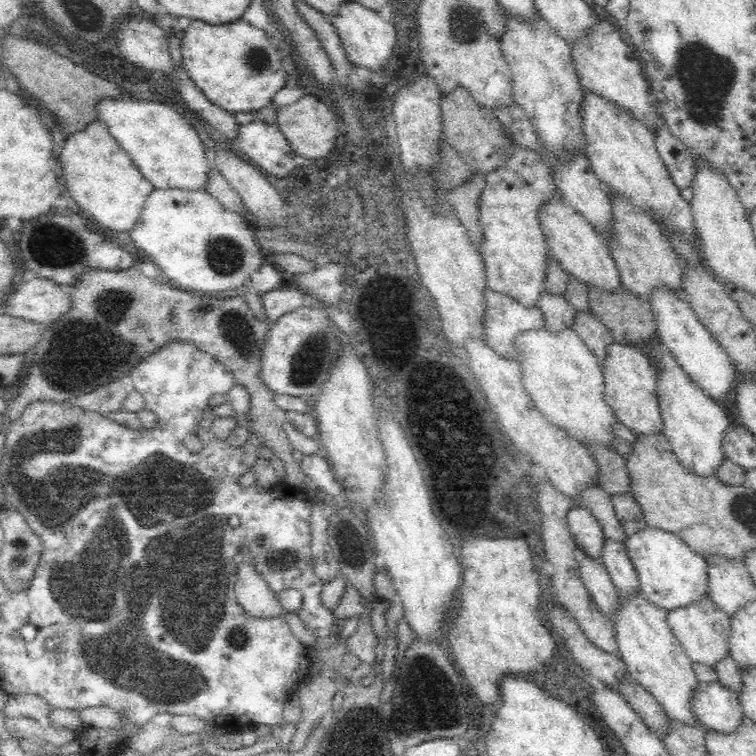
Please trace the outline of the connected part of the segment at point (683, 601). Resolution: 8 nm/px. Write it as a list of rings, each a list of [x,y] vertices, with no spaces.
[[[646,526],[638,534],[626,538],[626,550],[634,570],[638,572],[642,594],[664,610],[680,610],[684,606],[692,606],[710,598],[708,594],[708,572],[706,560],[698,552],[694,552],[682,538],[670,534],[668,530],[658,530]]]

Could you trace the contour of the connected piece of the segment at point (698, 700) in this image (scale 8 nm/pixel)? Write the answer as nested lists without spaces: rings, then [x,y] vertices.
[[[700,682],[694,690],[690,710],[702,724],[722,734],[740,730],[740,722],[744,722],[738,692],[722,686],[720,682]]]

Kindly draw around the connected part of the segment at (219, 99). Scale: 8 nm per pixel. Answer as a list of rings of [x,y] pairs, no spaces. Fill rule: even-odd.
[[[244,18],[224,26],[212,26],[202,20],[192,20],[182,38],[182,58],[192,82],[216,106],[238,112],[260,112],[268,108],[274,96],[286,88],[288,72],[282,64],[282,54],[270,40],[270,32],[262,32]]]

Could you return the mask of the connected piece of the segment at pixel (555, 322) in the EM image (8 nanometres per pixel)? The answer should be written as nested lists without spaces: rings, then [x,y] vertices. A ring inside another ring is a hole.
[[[544,290],[544,294],[540,296],[536,306],[542,310],[546,328],[550,332],[556,334],[558,330],[564,330],[564,328],[572,330],[574,328],[576,308],[564,296],[556,296],[556,294],[550,294]]]

